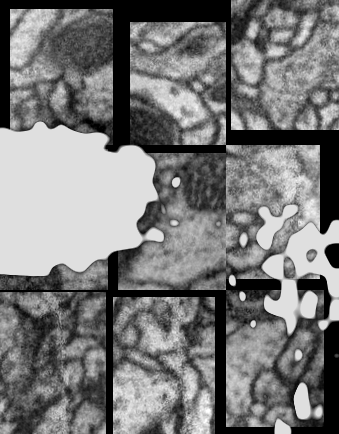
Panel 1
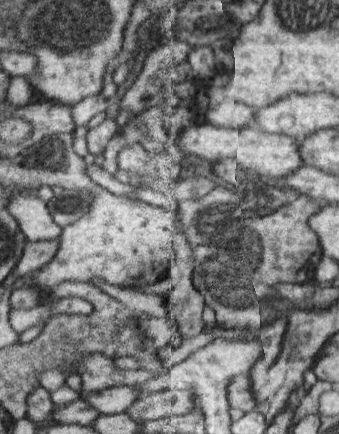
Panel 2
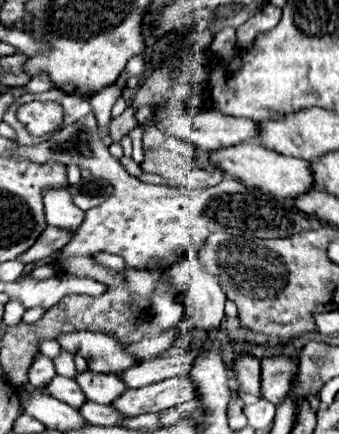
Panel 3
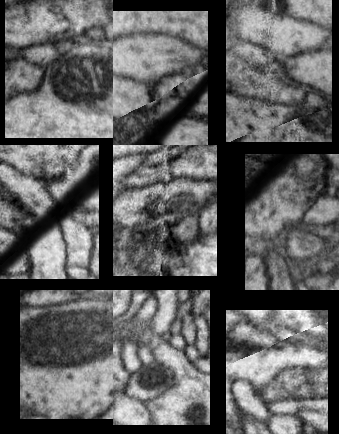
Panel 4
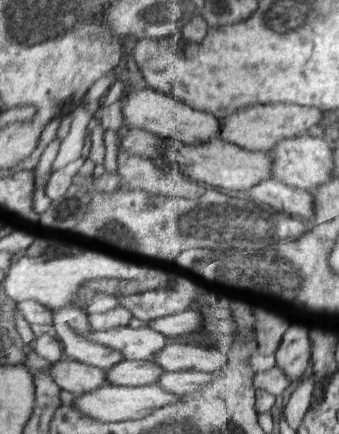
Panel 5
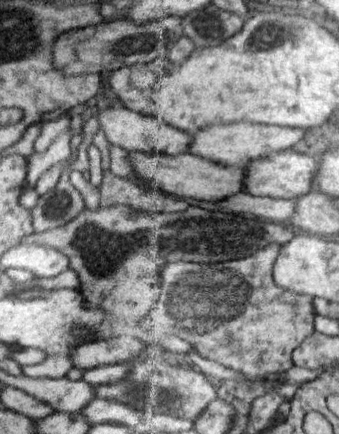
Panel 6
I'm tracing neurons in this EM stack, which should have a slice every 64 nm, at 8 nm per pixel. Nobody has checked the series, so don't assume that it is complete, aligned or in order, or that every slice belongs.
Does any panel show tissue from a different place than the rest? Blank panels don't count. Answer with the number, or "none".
none

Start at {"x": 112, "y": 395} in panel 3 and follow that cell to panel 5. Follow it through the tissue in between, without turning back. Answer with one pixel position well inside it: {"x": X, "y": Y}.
{"x": 136, "y": 344}

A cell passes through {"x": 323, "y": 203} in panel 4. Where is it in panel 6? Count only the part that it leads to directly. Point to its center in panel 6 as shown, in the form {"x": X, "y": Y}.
{"x": 318, "y": 350}

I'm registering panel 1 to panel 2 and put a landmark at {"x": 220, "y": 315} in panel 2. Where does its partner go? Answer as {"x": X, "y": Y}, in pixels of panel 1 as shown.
{"x": 234, "y": 312}

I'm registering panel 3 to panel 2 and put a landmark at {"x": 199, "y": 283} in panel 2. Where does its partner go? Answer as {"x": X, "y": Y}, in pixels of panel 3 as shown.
{"x": 219, "y": 264}

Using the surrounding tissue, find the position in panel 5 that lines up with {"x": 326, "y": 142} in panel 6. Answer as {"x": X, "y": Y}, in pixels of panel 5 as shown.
{"x": 329, "y": 124}

